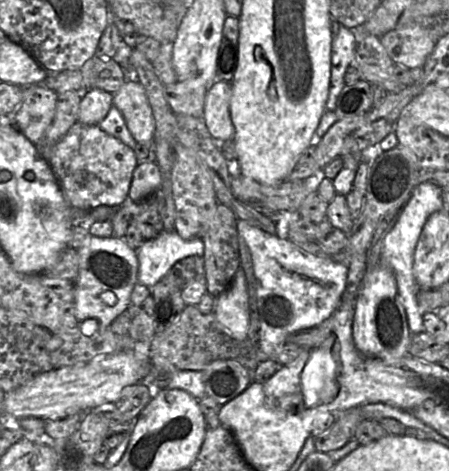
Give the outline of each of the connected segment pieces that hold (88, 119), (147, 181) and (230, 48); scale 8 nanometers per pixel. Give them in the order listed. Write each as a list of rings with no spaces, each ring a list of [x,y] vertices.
[[[97,88],[85,90],[79,105],[78,121],[85,125],[98,126],[112,106],[113,94]]]
[[[153,160],[138,163],[133,172],[128,198],[134,202],[150,198],[158,191],[161,181],[161,171]]]
[[[227,15],[223,25],[222,39],[217,56],[216,79],[233,80],[239,59],[239,19]]]

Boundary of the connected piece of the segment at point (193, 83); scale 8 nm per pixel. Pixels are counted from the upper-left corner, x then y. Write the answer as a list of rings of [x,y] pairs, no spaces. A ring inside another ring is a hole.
[[[199,78],[164,86],[164,97],[176,114],[202,117],[207,87]]]

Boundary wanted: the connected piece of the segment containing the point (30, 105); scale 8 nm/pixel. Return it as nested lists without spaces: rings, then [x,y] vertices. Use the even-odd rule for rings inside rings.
[[[45,85],[25,87],[24,99],[12,115],[12,123],[37,144],[53,122],[57,99],[57,93]]]

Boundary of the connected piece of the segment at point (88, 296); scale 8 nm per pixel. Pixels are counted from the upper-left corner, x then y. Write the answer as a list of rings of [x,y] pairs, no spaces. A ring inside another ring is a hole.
[[[92,235],[82,248],[76,250],[79,256],[74,298],[77,321],[95,319],[99,325],[109,327],[130,305],[132,290],[138,283],[137,251],[129,247],[124,239]]]

